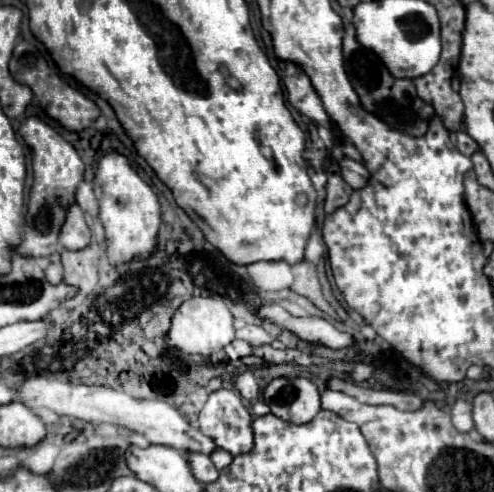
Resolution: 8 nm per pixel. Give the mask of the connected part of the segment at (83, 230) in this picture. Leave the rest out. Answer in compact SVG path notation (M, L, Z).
M73 204L67 212L67 220L61 228L59 244L67 250L83 250L85 246L89 246L89 242L91 242L91 230L85 224L83 210L77 204Z

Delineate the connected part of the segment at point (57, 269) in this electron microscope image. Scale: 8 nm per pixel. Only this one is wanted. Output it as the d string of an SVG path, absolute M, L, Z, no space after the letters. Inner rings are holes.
M59 262L49 264L49 268L45 270L45 274L47 274L49 284L61 284L61 280L63 280L63 266Z

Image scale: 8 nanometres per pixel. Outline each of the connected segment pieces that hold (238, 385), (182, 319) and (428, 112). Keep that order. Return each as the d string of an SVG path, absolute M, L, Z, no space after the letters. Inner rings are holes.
M249 370L241 372L241 374L235 378L233 388L235 388L243 398L247 398L247 400L257 400L257 396L259 396L257 380L255 380L253 372L249 372Z
M191 298L185 300L171 318L171 328L167 330L165 344L171 348L177 348L185 354L199 354L199 356L211 356L215 352L221 352L231 340L235 340L235 328L233 328L233 314L231 310L215 300L215 298Z
M345 36L343 38L343 56L345 56L345 70L347 76L367 112L373 116L379 116L385 124L389 124L395 130L407 132L409 136L423 136L427 132L429 120L435 116L435 110L431 104L425 104L417 92L413 80L399 80L389 74L385 64L381 62L379 56L375 56L371 50L363 48L355 36ZM423 112L423 114L421 114Z

